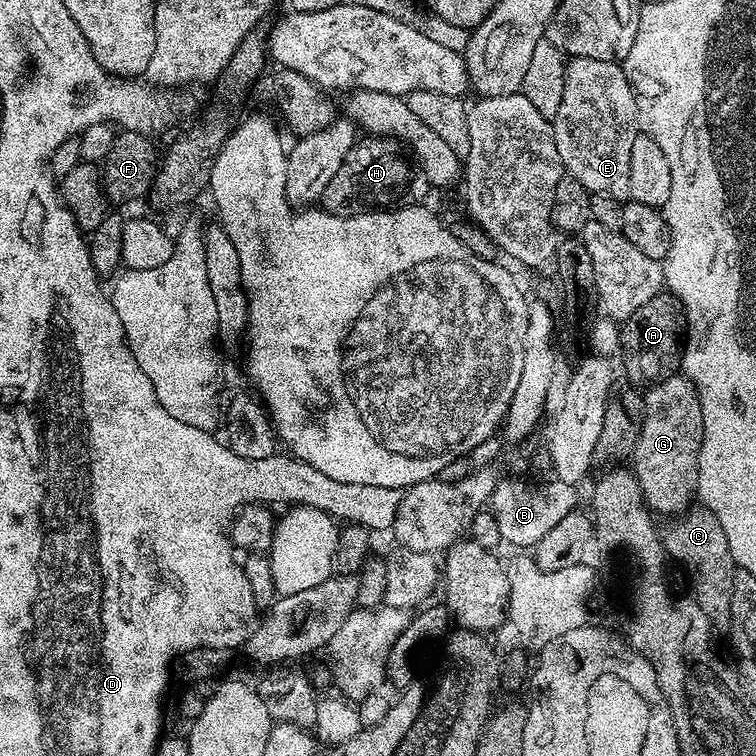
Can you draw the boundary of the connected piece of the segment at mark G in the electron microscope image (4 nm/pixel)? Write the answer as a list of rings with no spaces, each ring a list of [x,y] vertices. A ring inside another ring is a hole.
[[[671,376],[645,391],[642,430],[630,462],[644,503],[653,513],[677,516],[693,503],[704,434],[701,400],[687,376]]]

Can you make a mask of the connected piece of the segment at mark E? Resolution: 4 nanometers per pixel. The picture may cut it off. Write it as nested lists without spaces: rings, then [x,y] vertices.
[[[573,56],[564,65],[564,89],[558,114],[551,117],[554,142],[558,146],[560,163],[569,176],[578,178],[593,197],[607,196],[623,201],[630,186],[630,149],[638,135],[636,119],[636,93],[630,86],[627,71],[617,61],[602,62],[598,58]]]

